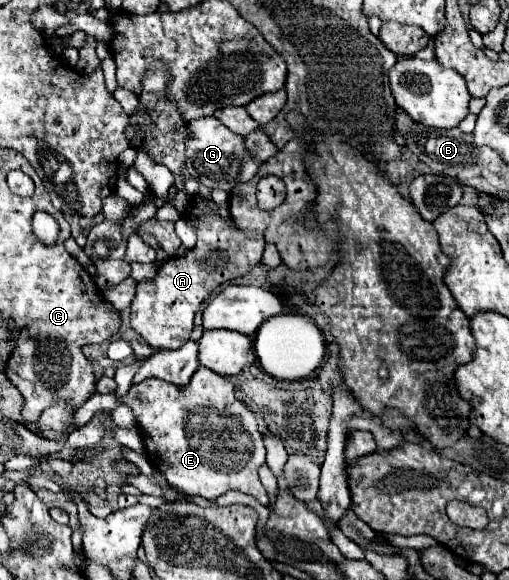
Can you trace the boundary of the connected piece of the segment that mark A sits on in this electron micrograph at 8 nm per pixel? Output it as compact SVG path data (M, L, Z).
M194 198L190 208L198 220L198 242L182 258L168 258L160 268L154 282L140 282L136 298L132 300L132 328L154 348L176 350L190 340L194 328L194 316L200 304L212 294L212 290L232 278L248 274L262 258L262 238L248 238L242 230L230 228L230 218L220 218L210 212L208 198Z

